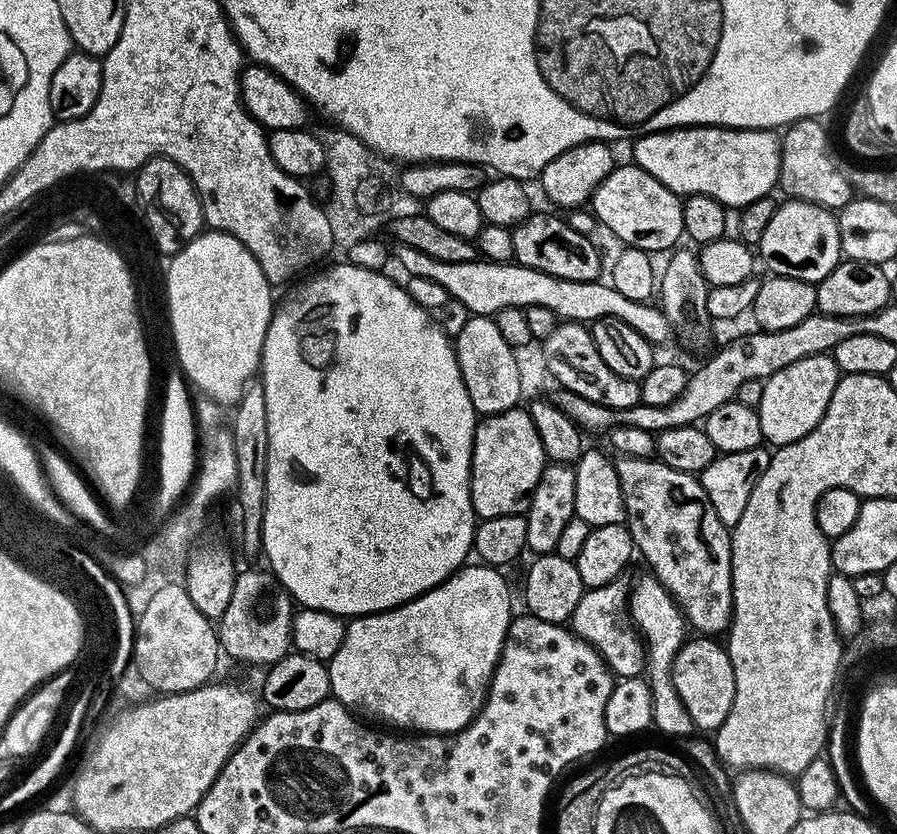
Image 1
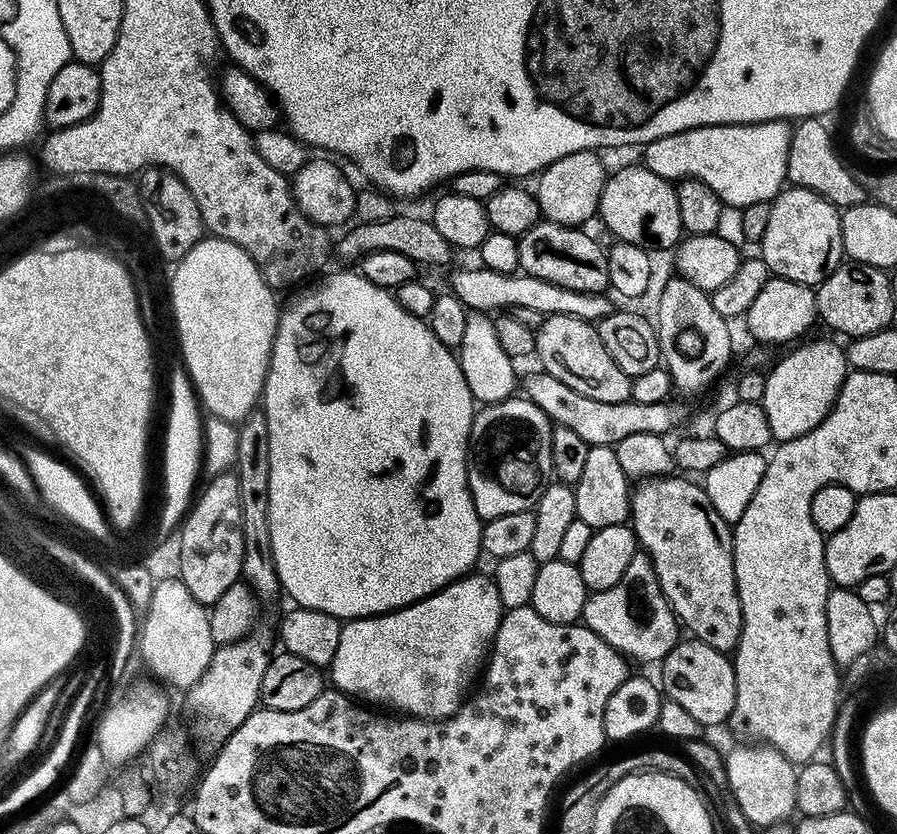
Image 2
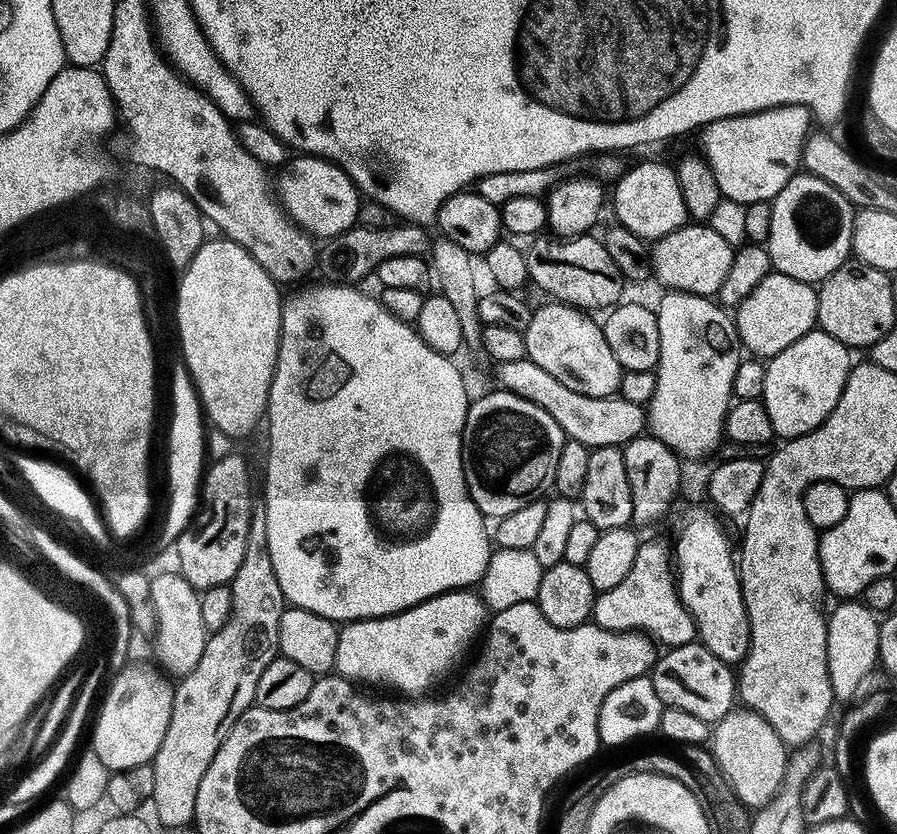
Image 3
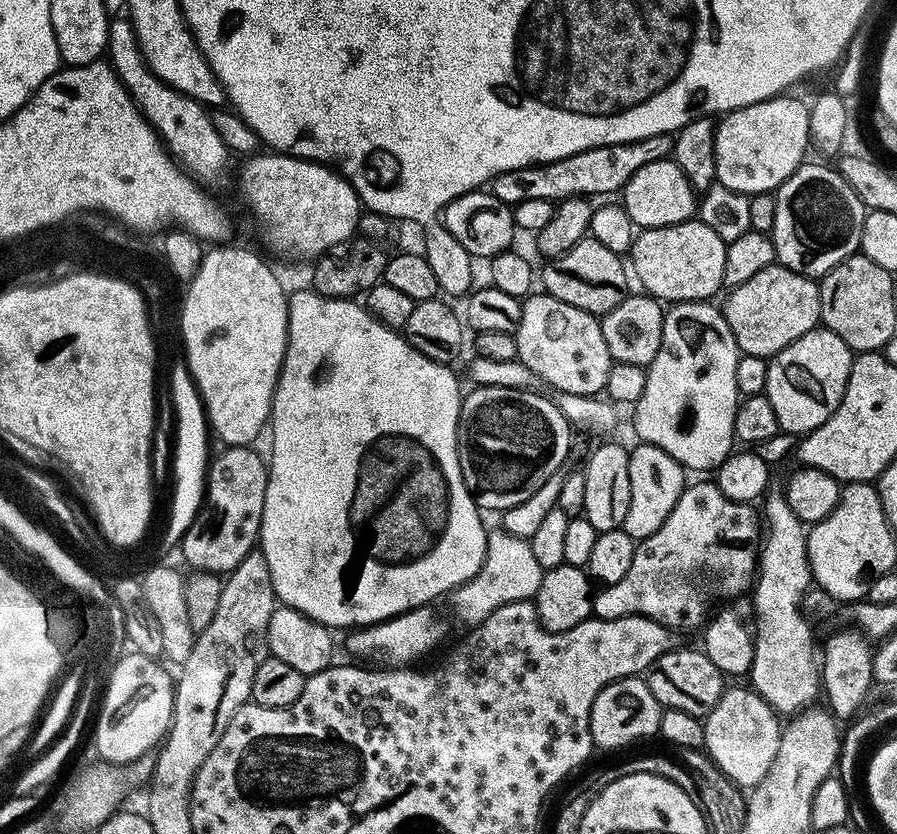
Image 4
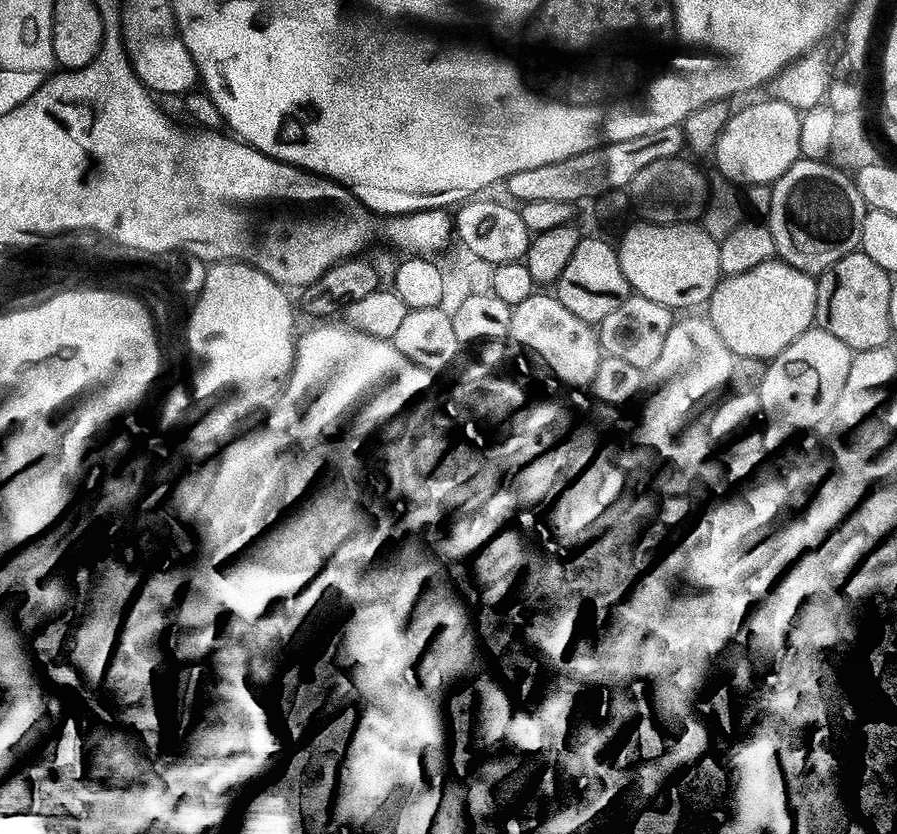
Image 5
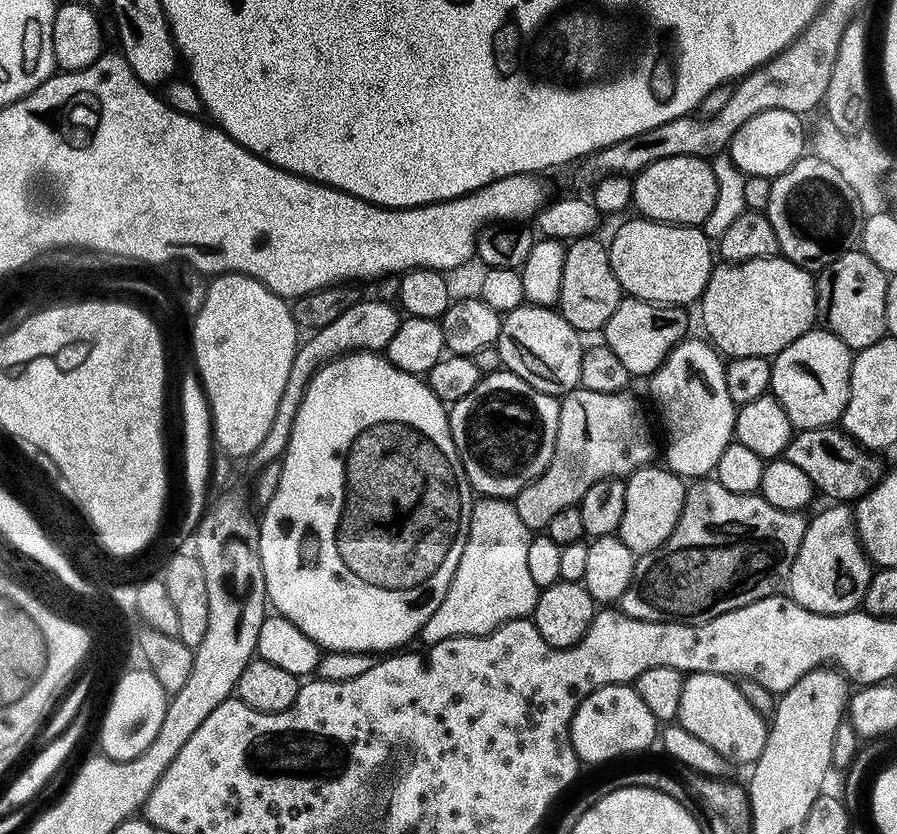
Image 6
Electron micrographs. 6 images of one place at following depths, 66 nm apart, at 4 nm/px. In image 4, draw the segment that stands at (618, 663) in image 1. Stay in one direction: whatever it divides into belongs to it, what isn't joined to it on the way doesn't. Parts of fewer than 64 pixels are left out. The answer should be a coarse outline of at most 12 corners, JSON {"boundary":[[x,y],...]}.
{"boundary":[[689,483],[637,543],[597,620],[645,616],[673,630],[704,612],[699,580],[720,552],[761,539],[751,503]]}

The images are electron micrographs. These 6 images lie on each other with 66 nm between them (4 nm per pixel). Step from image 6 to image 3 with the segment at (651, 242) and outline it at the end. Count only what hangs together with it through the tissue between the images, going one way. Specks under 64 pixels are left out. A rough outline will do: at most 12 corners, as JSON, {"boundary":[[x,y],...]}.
{"boundary":[[689,222],[651,245],[665,289],[712,298],[734,245]]}

